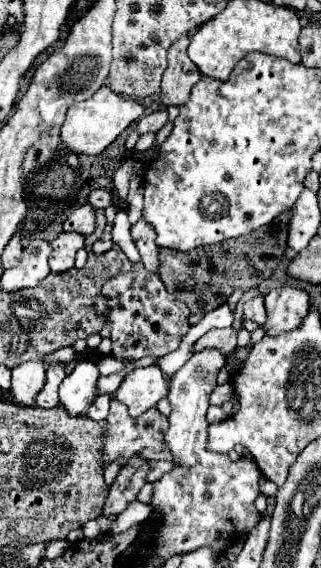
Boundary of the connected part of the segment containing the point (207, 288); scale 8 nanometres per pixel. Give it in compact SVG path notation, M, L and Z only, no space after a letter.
M283 214L275 218L271 226L263 226L235 240L225 240L223 244L195 248L195 252L161 250L159 276L167 290L175 294L177 300L187 304L191 314L207 314L219 308L227 300L227 296L231 296L235 290L247 292L251 288L261 286L267 278L271 278L285 250L287 250L287 218Z

